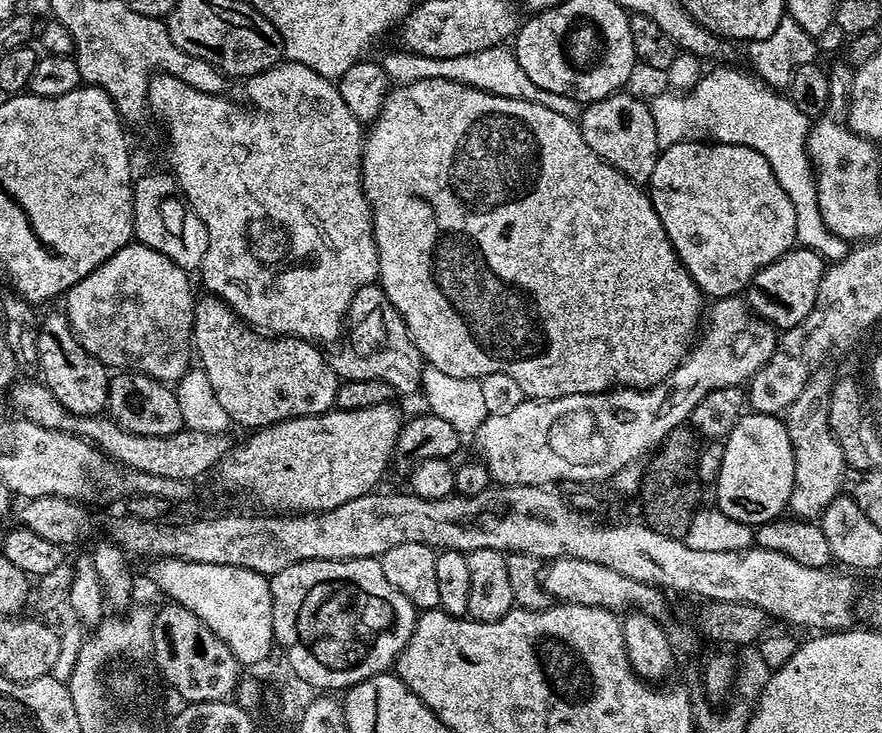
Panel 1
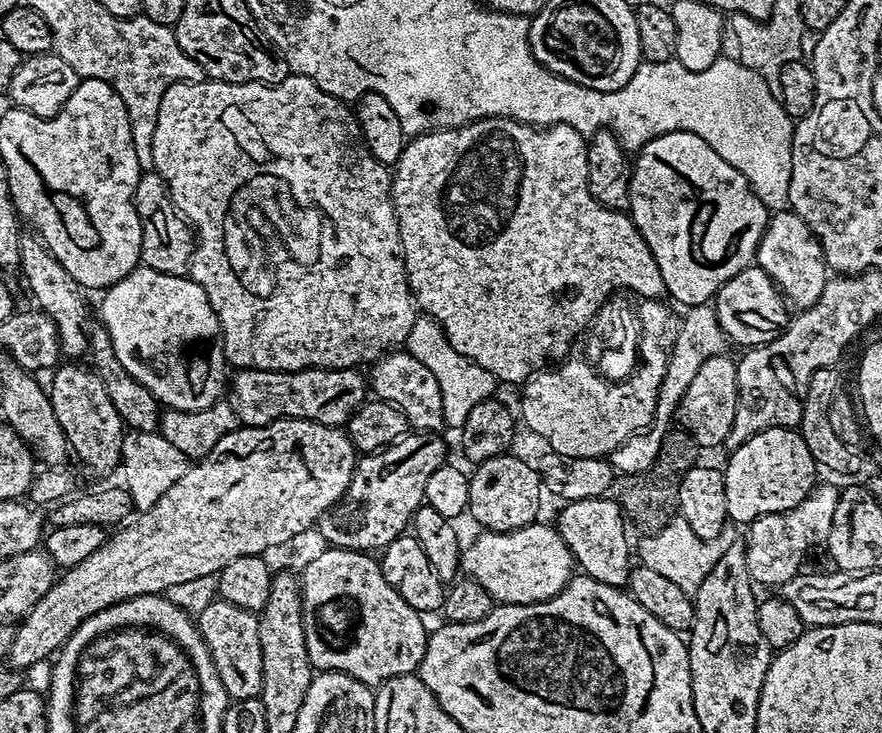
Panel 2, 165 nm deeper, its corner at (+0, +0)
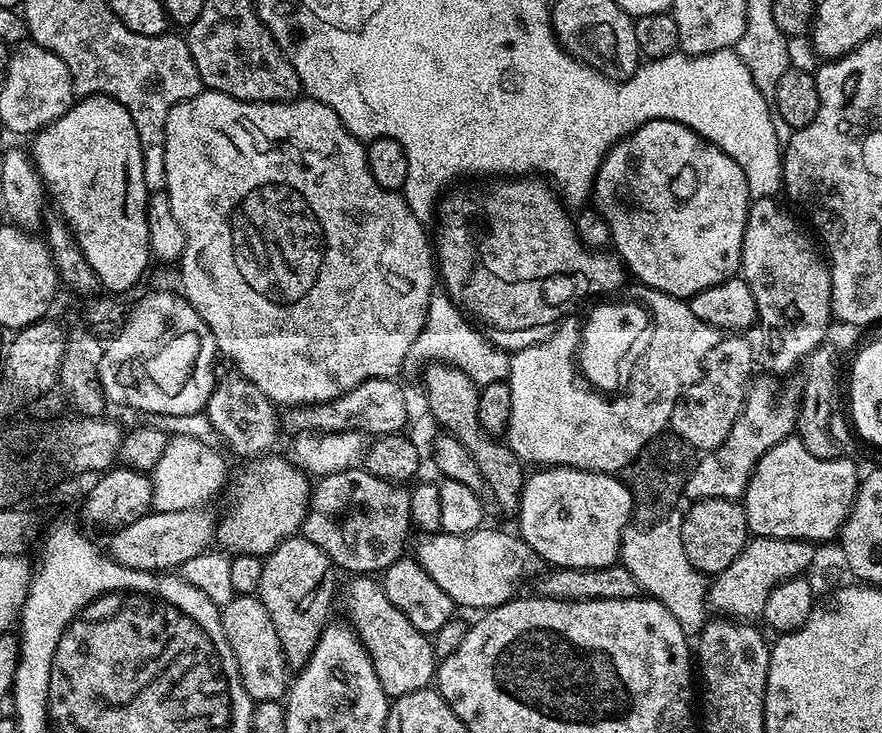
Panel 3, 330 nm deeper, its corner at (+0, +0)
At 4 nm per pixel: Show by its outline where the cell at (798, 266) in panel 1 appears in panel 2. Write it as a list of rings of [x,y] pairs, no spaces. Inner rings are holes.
[[[758,266],[742,269],[723,284],[715,294],[714,307],[724,335],[733,345],[755,346],[770,342],[784,332],[790,319],[790,308],[780,287]]]

